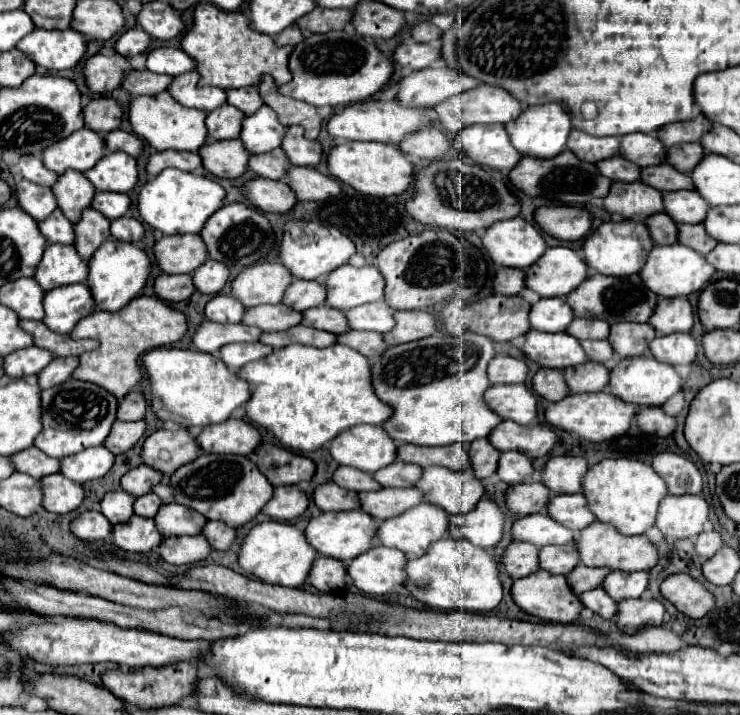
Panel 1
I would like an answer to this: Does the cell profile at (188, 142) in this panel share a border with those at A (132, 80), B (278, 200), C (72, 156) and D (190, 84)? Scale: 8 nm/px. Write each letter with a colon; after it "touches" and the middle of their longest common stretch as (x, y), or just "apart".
A: touches (149, 95)
B: apart
C: apart
D: touches (185, 105)

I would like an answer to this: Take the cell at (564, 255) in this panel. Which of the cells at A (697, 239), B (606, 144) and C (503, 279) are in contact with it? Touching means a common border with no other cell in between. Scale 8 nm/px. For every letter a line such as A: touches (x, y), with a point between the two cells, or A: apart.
A: apart
B: apart
C: touches (525, 281)

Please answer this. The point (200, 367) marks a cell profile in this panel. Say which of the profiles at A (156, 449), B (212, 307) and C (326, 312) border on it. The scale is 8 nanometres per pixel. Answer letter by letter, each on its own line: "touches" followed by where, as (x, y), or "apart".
A: touches (184, 426)
B: apart
C: apart

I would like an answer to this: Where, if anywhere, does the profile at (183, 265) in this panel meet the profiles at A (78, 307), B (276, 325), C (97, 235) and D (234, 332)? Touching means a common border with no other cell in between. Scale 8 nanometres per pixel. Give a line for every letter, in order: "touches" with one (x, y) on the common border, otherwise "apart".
A: apart
B: apart
C: apart
D: apart

